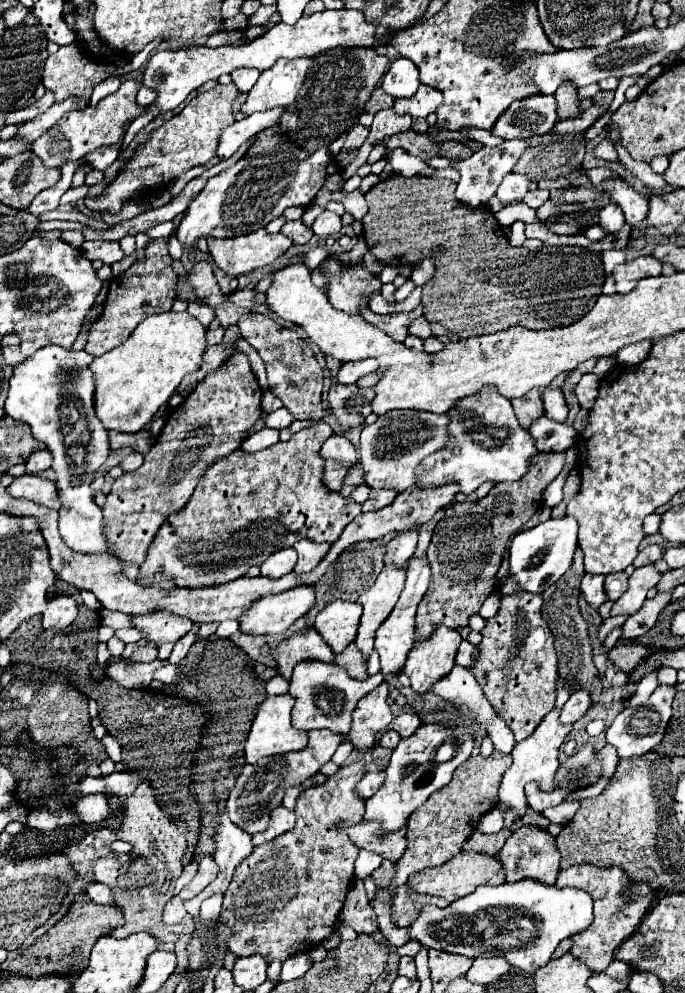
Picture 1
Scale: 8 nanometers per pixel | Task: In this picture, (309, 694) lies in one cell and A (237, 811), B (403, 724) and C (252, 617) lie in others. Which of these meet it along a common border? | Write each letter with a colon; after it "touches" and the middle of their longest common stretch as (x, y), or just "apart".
A: touches (328, 730)
B: apart
C: apart

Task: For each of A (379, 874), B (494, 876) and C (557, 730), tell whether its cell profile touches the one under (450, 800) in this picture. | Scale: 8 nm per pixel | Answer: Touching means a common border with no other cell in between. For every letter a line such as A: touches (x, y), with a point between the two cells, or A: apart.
A: touches (392, 879)
B: touches (432, 865)
C: touches (502, 777)

